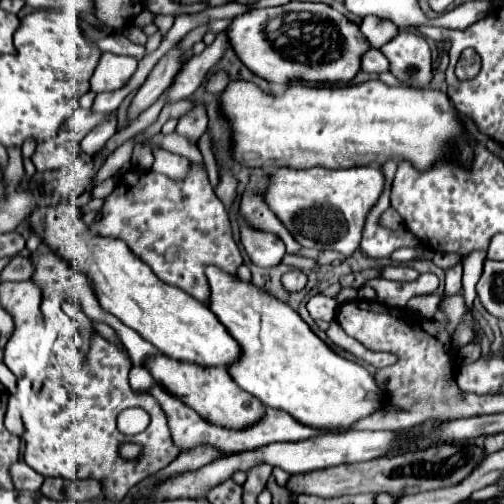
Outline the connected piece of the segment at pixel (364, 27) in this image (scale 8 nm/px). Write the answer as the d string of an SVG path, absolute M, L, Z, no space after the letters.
M365 16L363 22L361 22L361 32L363 36L367 38L367 42L373 46L373 48L381 48L383 44L387 44L389 40L393 40L399 32L399 28L389 22L389 20L381 20L377 16Z

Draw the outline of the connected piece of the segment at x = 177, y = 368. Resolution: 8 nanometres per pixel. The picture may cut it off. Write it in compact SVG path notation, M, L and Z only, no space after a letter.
M165 354L147 358L145 368L151 372L151 376L157 380L157 384L161 384L173 396L181 398L195 412L199 412L199 416L203 416L205 420L209 420L213 424L227 426L227 428L247 428L247 426L255 424L265 412L263 404L259 400L255 400L255 396L237 388L237 384L231 380L231 376L227 374L225 368L219 368L219 366L207 368L207 366L199 366L195 362L173 360Z

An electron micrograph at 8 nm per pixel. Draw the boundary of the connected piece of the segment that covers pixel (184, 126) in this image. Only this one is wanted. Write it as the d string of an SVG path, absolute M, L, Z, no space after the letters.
M195 104L195 108L189 114L179 118L177 128L175 128L175 132L179 136L185 136L193 144L199 142L199 138L205 134L205 130L207 130L207 112L205 112L203 104Z

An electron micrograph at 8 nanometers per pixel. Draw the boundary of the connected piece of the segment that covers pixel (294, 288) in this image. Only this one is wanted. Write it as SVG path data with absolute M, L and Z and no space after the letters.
M291 270L283 276L283 286L289 292L299 292L305 288L305 284L307 284L307 276L301 270Z

